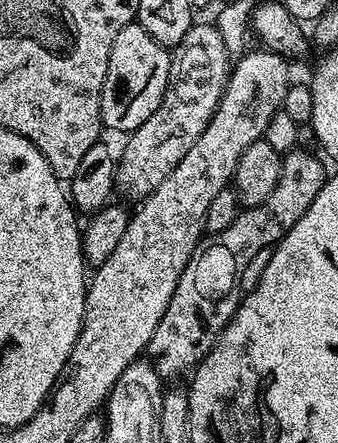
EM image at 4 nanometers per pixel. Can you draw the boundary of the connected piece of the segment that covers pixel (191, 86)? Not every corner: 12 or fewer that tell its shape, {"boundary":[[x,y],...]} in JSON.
{"boundary":[[193,24],[154,116],[118,154],[119,193],[147,198],[210,124],[229,43]]}

